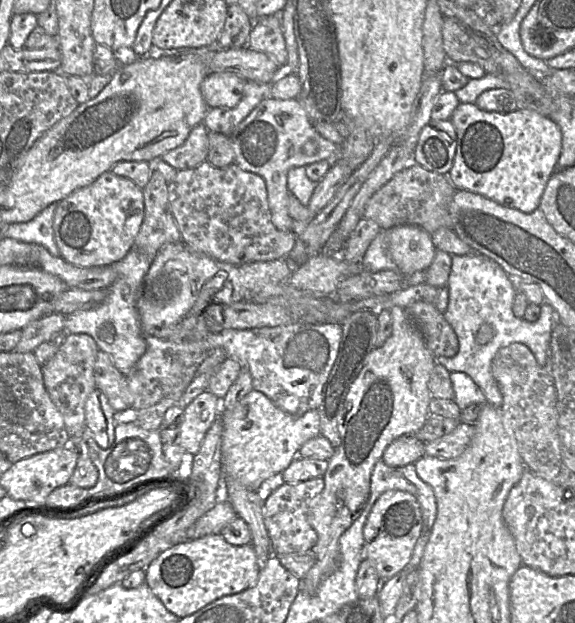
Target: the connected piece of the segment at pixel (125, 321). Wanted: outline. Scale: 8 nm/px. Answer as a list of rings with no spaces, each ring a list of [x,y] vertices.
[[[133,247],[124,258],[110,264],[118,276],[107,288],[106,299],[93,308],[77,310],[66,315],[65,318],[65,331],[67,333],[90,335],[95,340],[99,350],[109,354],[114,365],[125,376],[132,373],[136,363],[146,351],[146,341],[141,329],[137,300],[139,288],[150,269],[152,260]]]

